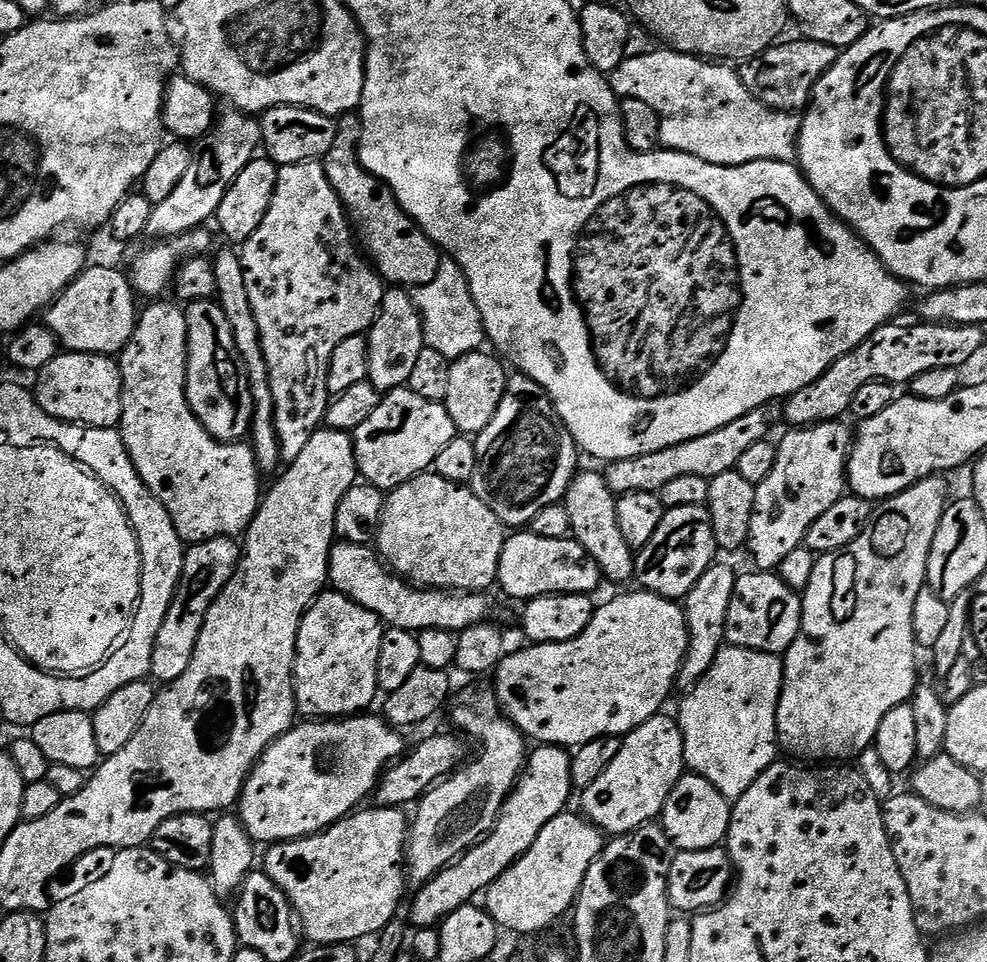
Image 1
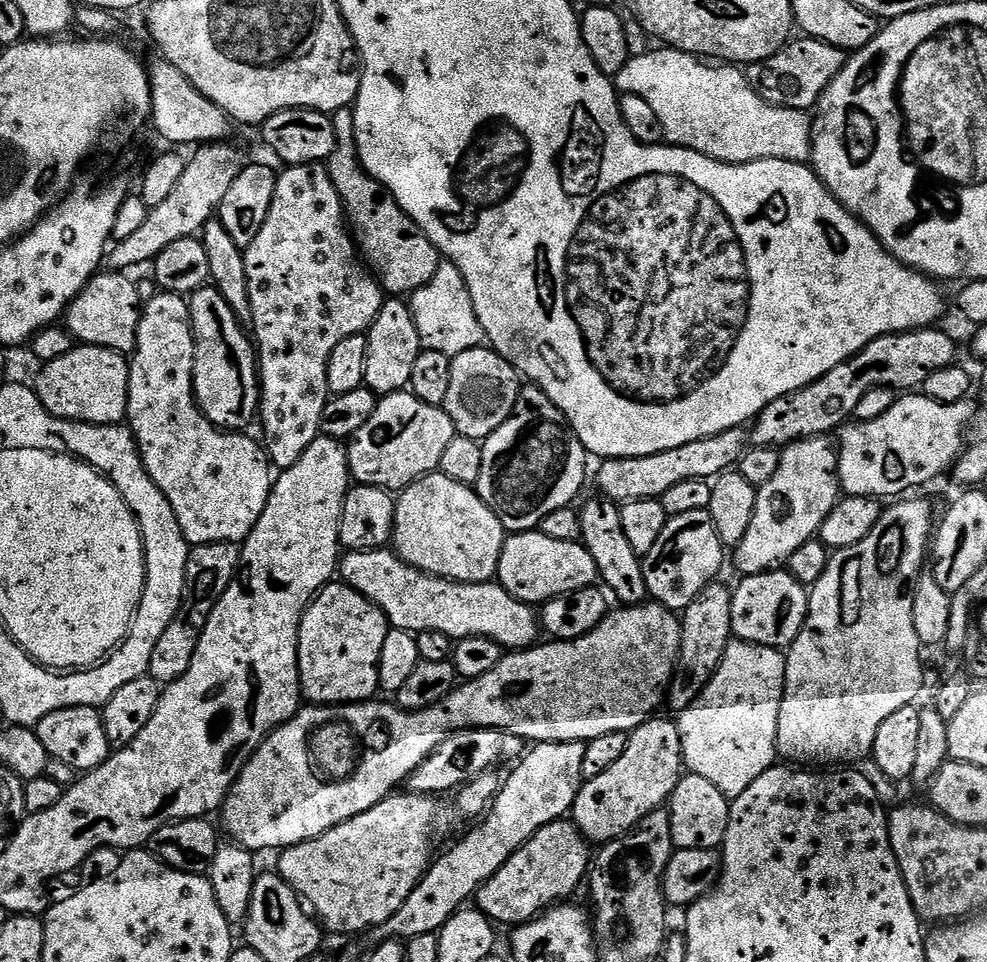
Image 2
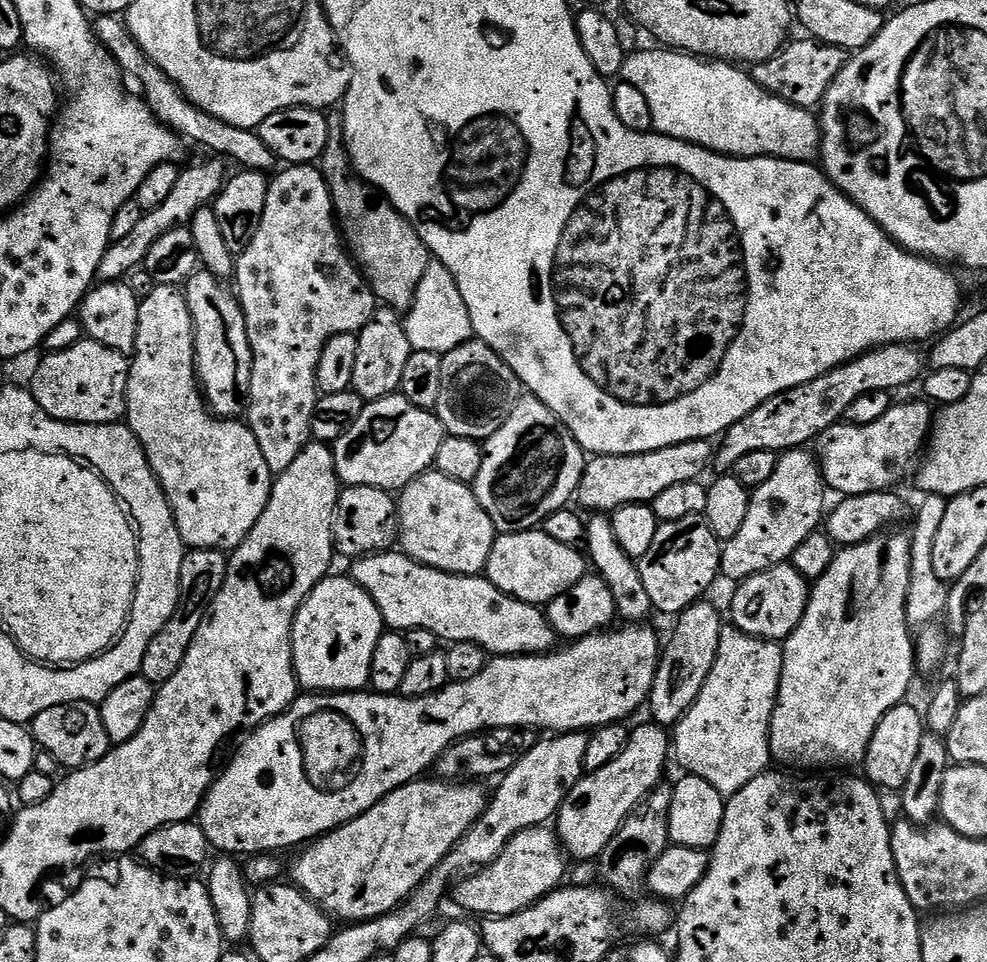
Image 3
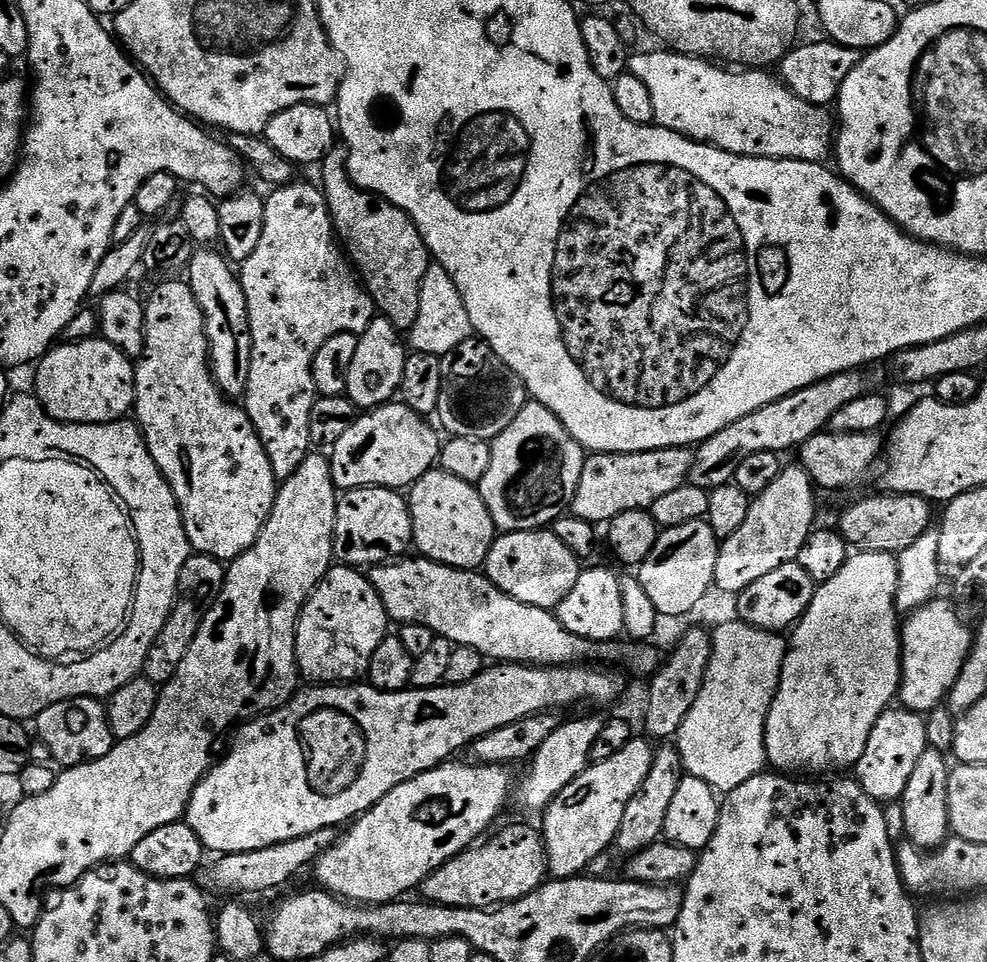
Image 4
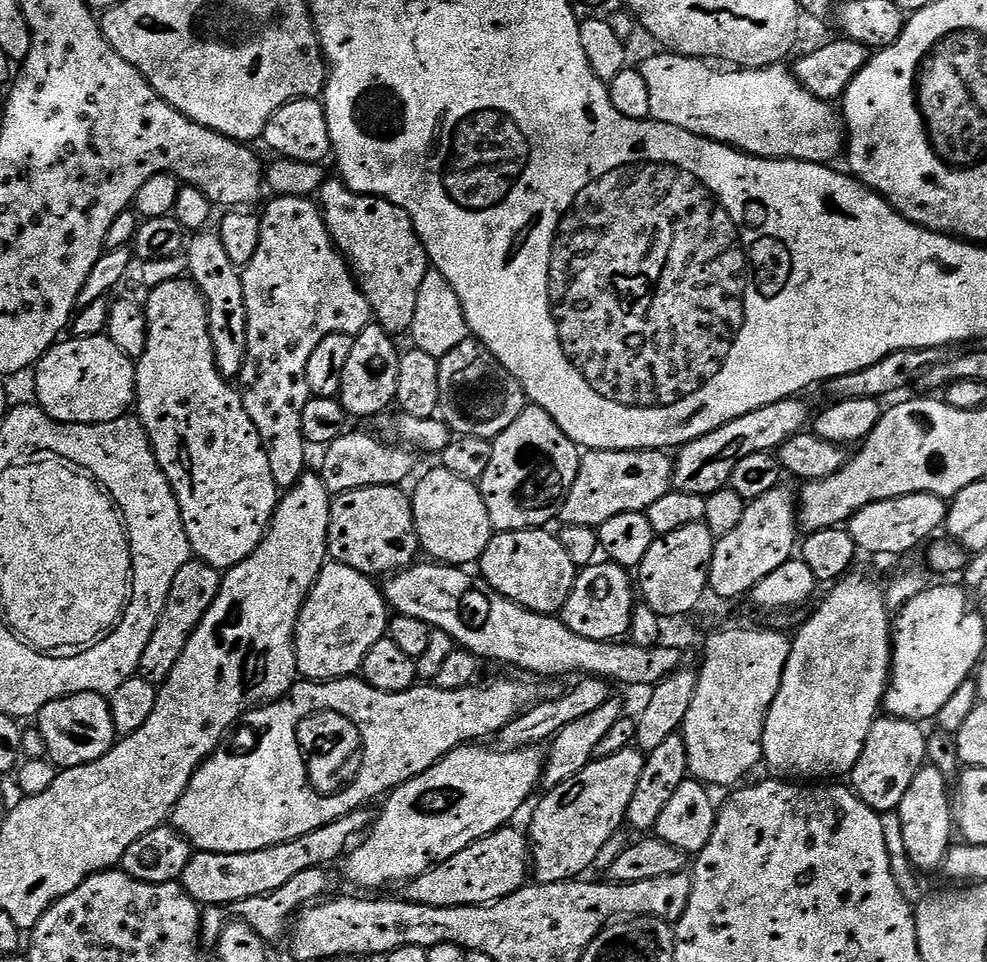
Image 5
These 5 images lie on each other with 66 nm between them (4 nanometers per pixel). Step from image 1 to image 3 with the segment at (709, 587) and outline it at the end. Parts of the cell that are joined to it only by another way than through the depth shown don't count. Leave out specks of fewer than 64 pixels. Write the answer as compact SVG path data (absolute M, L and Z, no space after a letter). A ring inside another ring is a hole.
M701 598L691 604L685 612L679 613L676 629L672 637L666 640L660 653L660 665L656 671L654 686L648 695L647 711L652 711L651 719L665 730L675 729L680 719L694 706L698 694L702 694L702 686L706 686L706 678L710 678L710 670L714 670L714 658L718 658L718 642L722 638L722 630L726 620L708 601Z

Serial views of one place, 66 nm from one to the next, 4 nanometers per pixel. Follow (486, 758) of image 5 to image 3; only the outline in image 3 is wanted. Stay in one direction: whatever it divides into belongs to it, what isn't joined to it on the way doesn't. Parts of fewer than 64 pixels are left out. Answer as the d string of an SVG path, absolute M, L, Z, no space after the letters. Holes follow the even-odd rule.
M428 779L411 780L350 823L309 843L296 860L295 887L340 922L373 920L399 908L490 803L479 783Z

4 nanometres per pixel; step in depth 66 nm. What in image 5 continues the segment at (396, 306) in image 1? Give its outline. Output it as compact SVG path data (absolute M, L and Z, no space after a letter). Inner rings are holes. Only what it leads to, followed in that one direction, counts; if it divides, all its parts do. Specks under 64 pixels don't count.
M375 322L368 324L354 337L350 359L346 361L346 367L342 370L342 386L338 397L349 417L376 418L393 407L398 390L398 362L401 353L396 352L396 344L392 340L395 340L393 333Z

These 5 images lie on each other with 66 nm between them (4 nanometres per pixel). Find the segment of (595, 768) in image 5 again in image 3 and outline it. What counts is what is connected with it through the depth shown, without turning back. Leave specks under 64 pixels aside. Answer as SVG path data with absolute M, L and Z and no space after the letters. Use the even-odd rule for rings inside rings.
M647 723L631 729L626 750L622 750L610 766L602 766L602 770L581 776L556 813L554 831L573 861L599 858L627 816L665 779L664 767L668 760L670 764L670 736L659 724Z

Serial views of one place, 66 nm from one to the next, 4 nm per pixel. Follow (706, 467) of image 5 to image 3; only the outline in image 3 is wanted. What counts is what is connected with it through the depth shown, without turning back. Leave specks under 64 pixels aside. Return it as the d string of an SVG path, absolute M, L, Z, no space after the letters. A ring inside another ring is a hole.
M915 343L888 344L885 348L874 348L870 352L863 352L858 358L846 362L841 368L830 370L802 386L791 388L766 402L762 402L754 410L750 410L750 414L746 414L746 418L742 418L733 428L723 433L722 439L719 441L721 444L718 444L714 452L715 467L720 467L720 470L735 469L738 458L743 458L746 454L754 454L754 450L770 450L777 454L783 454L803 449L819 440L823 432L830 430L830 426L841 423L847 417L850 406L854 406L854 402L858 402L858 398L862 398L862 394L870 394L871 392L895 393L896 388L904 388L907 384L914 383L916 379L917 383L925 375L926 356L925 353L923 356L916 348L919 347Z

